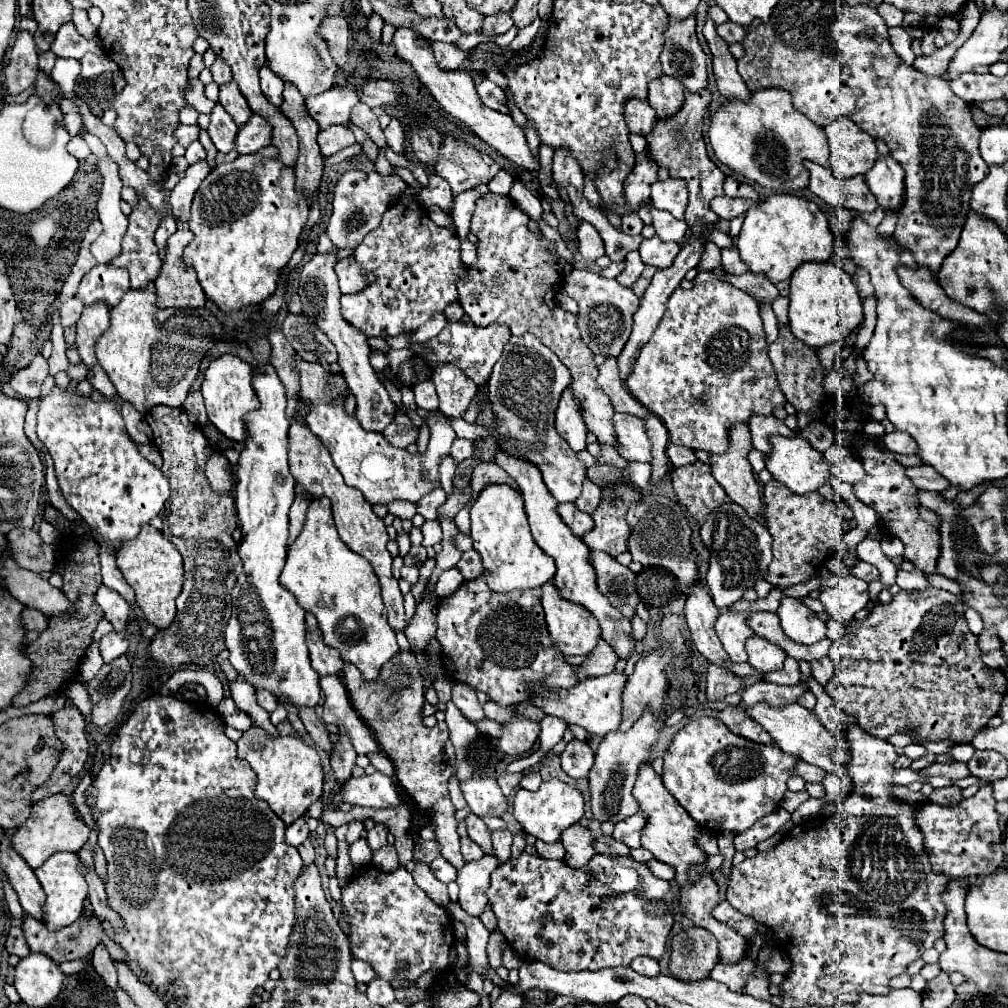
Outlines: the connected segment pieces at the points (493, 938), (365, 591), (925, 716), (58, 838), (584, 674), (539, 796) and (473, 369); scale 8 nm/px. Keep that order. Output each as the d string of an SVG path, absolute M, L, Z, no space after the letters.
M494 931L494 933L490 935L490 943L488 943L488 957L490 957L490 965L492 965L494 969L502 965L502 959L500 959L502 945L504 945L504 937L502 937L502 933Z
M320 497L310 503L304 527L296 541L288 547L280 585L296 597L304 611L318 619L324 643L336 647L346 663L354 663L362 671L364 679L376 679L380 667L398 653L400 647L392 627L388 627L380 585L372 565L344 547L332 519L328 497Z
M924 589L924 591L900 591L892 597L892 601L888 605L876 605L872 607L870 615L866 619L852 619L846 631L846 637L834 641L832 649L830 649L830 657L836 665L836 673L830 679L830 683L824 687L826 693L832 697L832 701L848 715L852 715L856 719L856 723L860 727L864 727L864 731L868 731L874 737L880 739L888 739L894 733L904 733L908 729L916 731L920 735L920 739L924 741L942 741L942 739L950 739L950 741L960 741L960 743L970 743L972 737L976 735L976 731L980 731L982 727L986 727L988 719L994 717L1000 709L1002 697L1006 695L1006 675L998 669L990 669L984 665L982 661L982 651L978 649L978 639L976 635L970 633L966 619L964 619L964 603L958 595L952 595L948 591L938 591L938 589Z
M56 793L32 805L30 817L18 827L18 831L12 837L12 847L20 857L24 857L24 861L32 869L36 869L58 851L78 851L88 841L88 837L90 827L82 821L82 817L78 817L72 797L68 793Z
M600 637L600 639L598 639L598 645L594 647L594 651L588 655L588 661L578 667L578 677L580 677L580 681L582 681L582 679L592 677L592 671L594 671L594 673L610 673L610 671L614 671L616 661L618 661L616 653L614 653L612 647L608 647L608 643L604 643L604 639Z
M560 779L544 781L538 791L518 789L514 797L514 817L520 821L522 829L528 835L534 835L536 839L542 839L546 843L558 841L562 831L578 823L582 815L584 815L584 795L574 785L564 783Z
M464 315L460 321L456 323L448 323L442 333L430 341L426 341L424 345L412 345L412 349L422 357L422 351L428 347L432 349L432 355L428 357L430 365L434 367L436 363L454 363L458 365L476 385L482 385L484 381L488 381L494 363L500 359L504 345L508 343L508 339L512 337L512 333L508 331L508 327L504 325L486 325L480 327L476 323L472 323L472 319L468 319L468 315Z

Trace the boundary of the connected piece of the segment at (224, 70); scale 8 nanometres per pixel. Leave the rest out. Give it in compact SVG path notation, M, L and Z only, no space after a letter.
M216 57L216 61L214 61L214 65L210 67L210 71L212 71L214 81L216 81L218 85L228 83L228 81L232 79L232 69L228 67L228 63L226 63L222 57Z

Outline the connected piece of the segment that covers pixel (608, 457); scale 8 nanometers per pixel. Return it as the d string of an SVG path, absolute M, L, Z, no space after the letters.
M602 445L602 457L598 461L600 463L610 463L614 467L626 467L628 465L628 461L620 459L620 455L612 447L606 447L606 445Z

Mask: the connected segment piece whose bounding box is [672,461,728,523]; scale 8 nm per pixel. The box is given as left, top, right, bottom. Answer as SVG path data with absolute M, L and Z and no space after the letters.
M696 461L694 465L678 467L672 471L672 487L682 505L688 507L688 513L700 523L704 517L728 499L724 489L710 473L710 465Z

